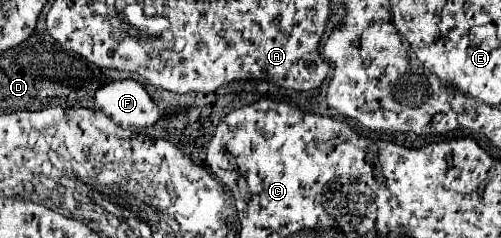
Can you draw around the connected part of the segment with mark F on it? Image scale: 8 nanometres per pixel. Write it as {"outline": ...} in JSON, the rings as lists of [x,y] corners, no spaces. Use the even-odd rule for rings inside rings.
{"outline":[[[136,80],[108,82],[96,90],[94,100],[98,108],[122,128],[152,126],[160,118],[158,106]]]}

